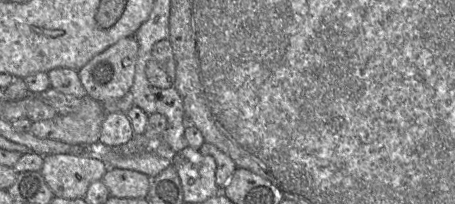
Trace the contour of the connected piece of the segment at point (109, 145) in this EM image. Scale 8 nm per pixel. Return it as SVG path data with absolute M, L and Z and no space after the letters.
M107 112L99 139L100 152L117 150L135 138L132 124L126 112Z

